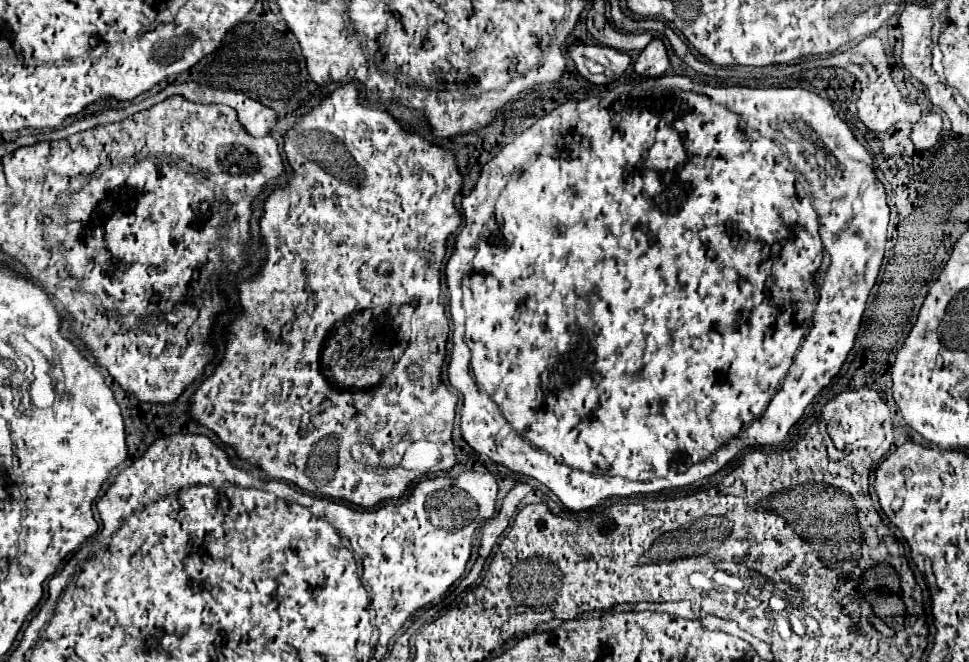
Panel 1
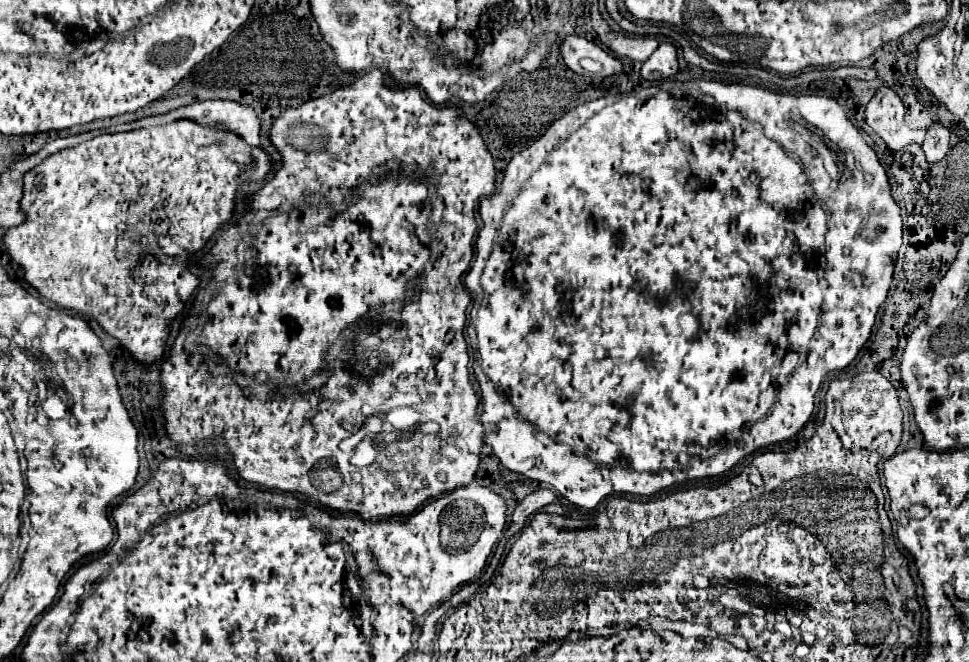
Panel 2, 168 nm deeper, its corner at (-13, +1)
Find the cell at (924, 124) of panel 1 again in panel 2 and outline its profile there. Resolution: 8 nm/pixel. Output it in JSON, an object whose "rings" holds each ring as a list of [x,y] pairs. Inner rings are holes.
{"rings":[[[933,123],[927,129],[925,141],[923,141],[923,151],[929,163],[937,163],[947,155],[949,149],[949,129],[941,123]]]}

